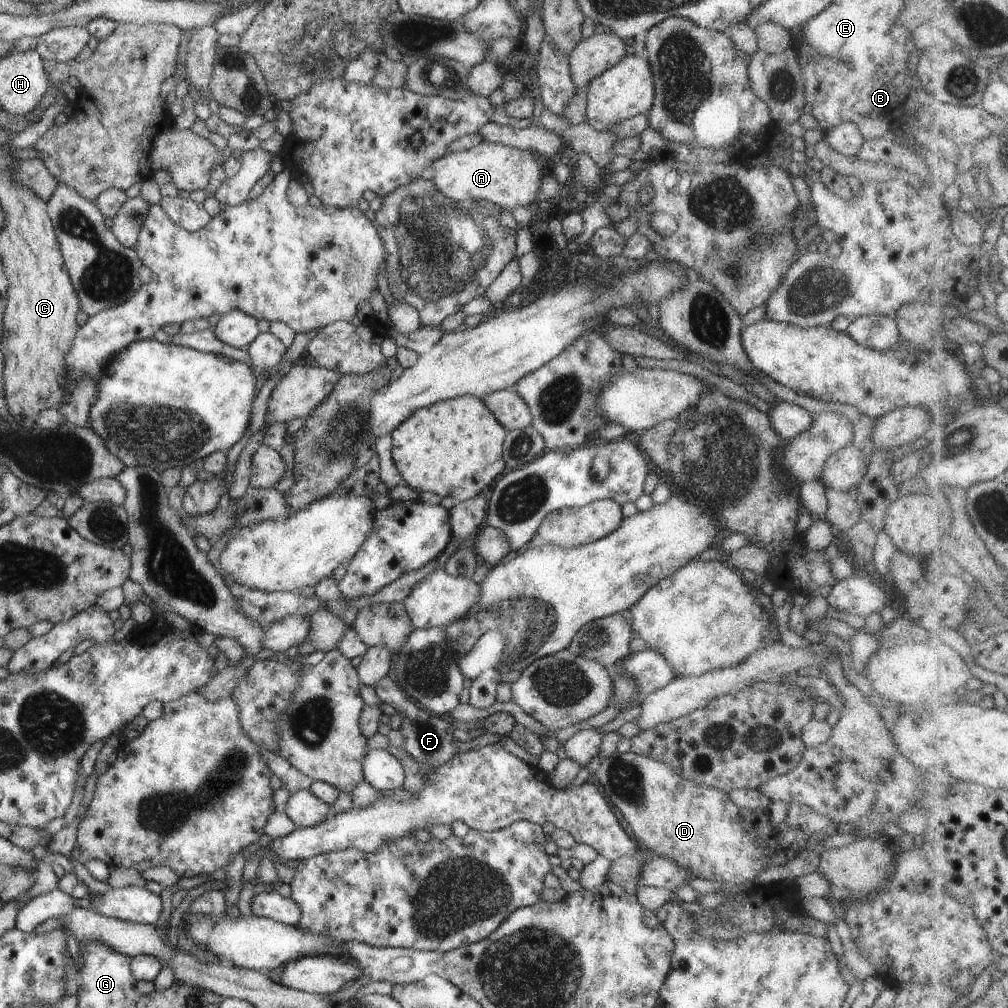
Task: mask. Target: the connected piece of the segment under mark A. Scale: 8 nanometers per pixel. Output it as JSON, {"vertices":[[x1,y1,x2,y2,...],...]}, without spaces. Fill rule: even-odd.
{"vertices":[[481,141,461,152,448,152,435,160,426,173,434,188,452,201,483,201,495,204,502,211,529,206,535,199,541,178,540,165,534,160,536,154]]}

